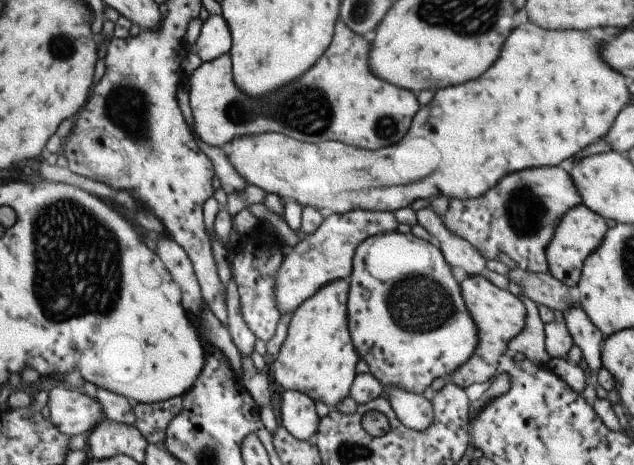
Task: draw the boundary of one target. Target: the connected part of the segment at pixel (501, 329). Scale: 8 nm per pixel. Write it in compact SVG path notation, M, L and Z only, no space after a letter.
M480 274L468 275L459 283L459 289L465 309L471 315L474 327L477 327L477 347L473 349L471 357L450 374L451 381L464 390L468 385L485 383L497 375L497 359L508 352L509 339L523 329L525 307L515 295L495 287Z

